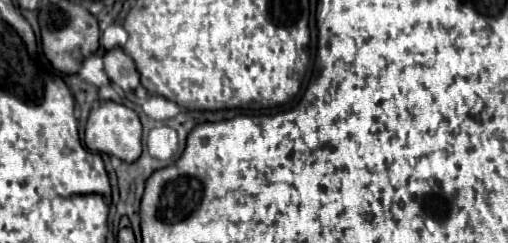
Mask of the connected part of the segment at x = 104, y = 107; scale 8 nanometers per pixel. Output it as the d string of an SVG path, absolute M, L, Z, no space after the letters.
M115 101L97 103L91 109L87 125L85 125L85 145L89 151L115 155L129 163L139 159L139 155L141 155L141 121L139 121L137 113Z

